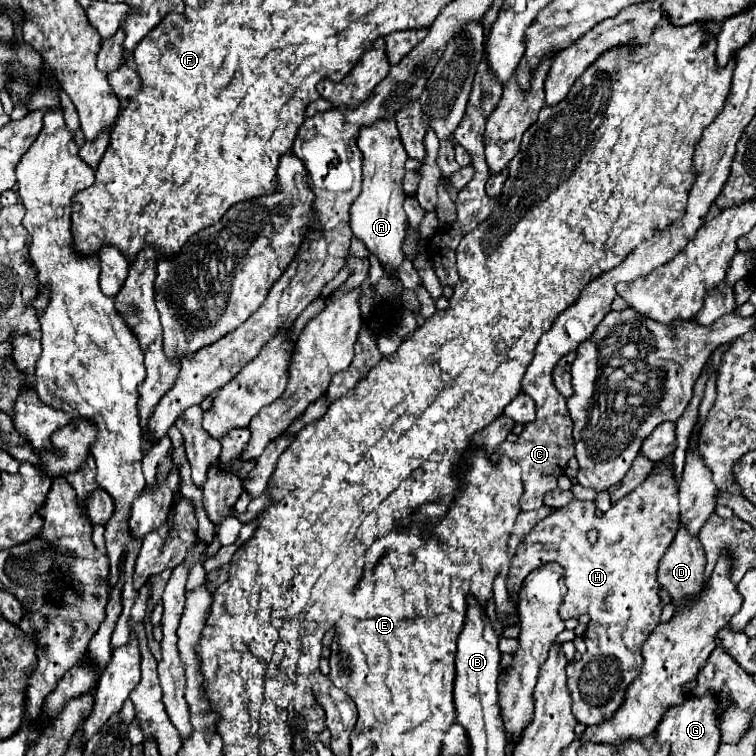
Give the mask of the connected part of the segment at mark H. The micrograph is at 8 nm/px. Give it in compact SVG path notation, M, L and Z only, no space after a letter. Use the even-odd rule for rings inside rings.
M661 468L659 474L649 474L639 488L601 516L595 516L593 502L581 500L553 510L525 536L511 560L507 586L515 598L531 570L547 562L557 562L565 568L567 584L567 596L559 608L561 619L566 621L579 614L589 614L591 618L583 636L587 652L581 660L567 664L573 716L585 726L601 724L613 716L623 704L625 690L641 674L641 644L659 624L663 608L659 600L657 566L661 554L665 554L675 540L679 526L679 498L673 470ZM591 528L599 532L595 544L587 542Z

